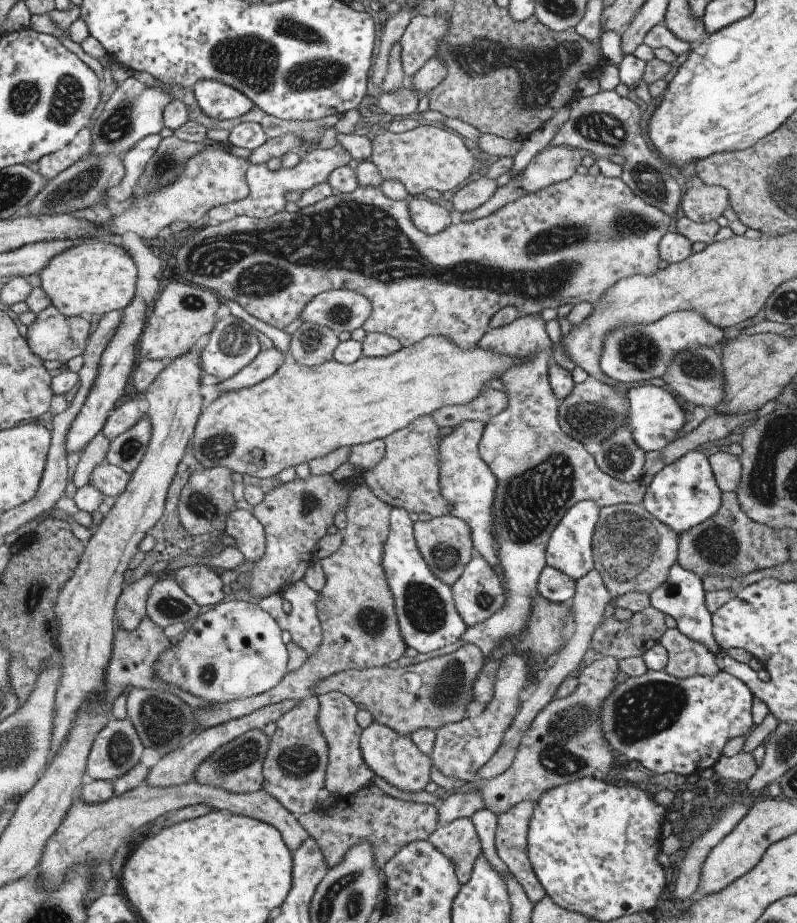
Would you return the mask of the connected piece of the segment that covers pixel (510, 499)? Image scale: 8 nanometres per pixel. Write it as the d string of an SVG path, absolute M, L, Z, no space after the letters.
M525 315L513 320L512 323L489 329L477 341L480 349L499 353L518 359L512 367L505 369L494 381L495 385L505 393L507 404L486 423L477 445L480 459L489 467L496 478L494 499L492 502L493 530L498 546L498 563L502 568L503 586L505 588L505 604L496 610L483 622L468 626L459 640L477 646L484 660L492 655L493 649L498 649L505 639L520 635L528 626L528 616L532 612L532 598L537 595L536 582L540 570L546 565L544 552L546 544L561 517L574 504L581 501L594 501L600 507L620 504L637 504L643 501L645 482L643 477L623 483L605 474L587 453L584 446L575 439L569 438L557 424L557 400L548 383L548 366L552 361L552 343L549 341L543 327L545 322L537 315Z

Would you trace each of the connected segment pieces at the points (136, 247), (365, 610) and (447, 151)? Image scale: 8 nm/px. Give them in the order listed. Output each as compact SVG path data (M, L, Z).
M124 232L119 244L131 257L137 269L134 296L144 300L146 316L152 311L158 294L157 283L163 268L163 261L155 257L143 244L135 232Z
M362 476L352 478L355 486L350 490L344 510L346 525L340 534L340 545L333 554L319 560L325 582L316 600L316 615L322 630L318 649L297 670L287 671L269 690L220 705L215 703L206 710L192 710L196 732L239 718L265 705L305 699L315 694L315 683L339 671L382 667L403 655L407 647L401 640L392 592L387 586L381 564L391 507L373 496Z
M421 124L402 133L383 132L371 138L372 153L369 157L383 181L397 181L411 196L423 196L425 190L449 192L473 172L473 156L463 145L461 136L445 128Z

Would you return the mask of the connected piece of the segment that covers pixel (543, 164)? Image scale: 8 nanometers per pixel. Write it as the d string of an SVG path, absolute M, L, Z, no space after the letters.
M565 146L549 148L537 156L535 155L527 163L524 171L515 176L511 176L505 186L502 188L496 188L496 191L487 200L484 200L477 208L455 217L455 221L470 221L481 217L487 217L488 214L495 212L504 204L514 201L516 198L519 198L524 194L535 192L540 188L569 178L569 176L575 173L575 168L580 164L581 158L587 154L589 153L586 151Z

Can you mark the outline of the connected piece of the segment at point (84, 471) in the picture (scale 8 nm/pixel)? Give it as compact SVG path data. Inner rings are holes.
M99 431L87 441L87 444L84 444L72 476L72 482L77 489L89 482L93 468L105 460L109 443L110 440Z

